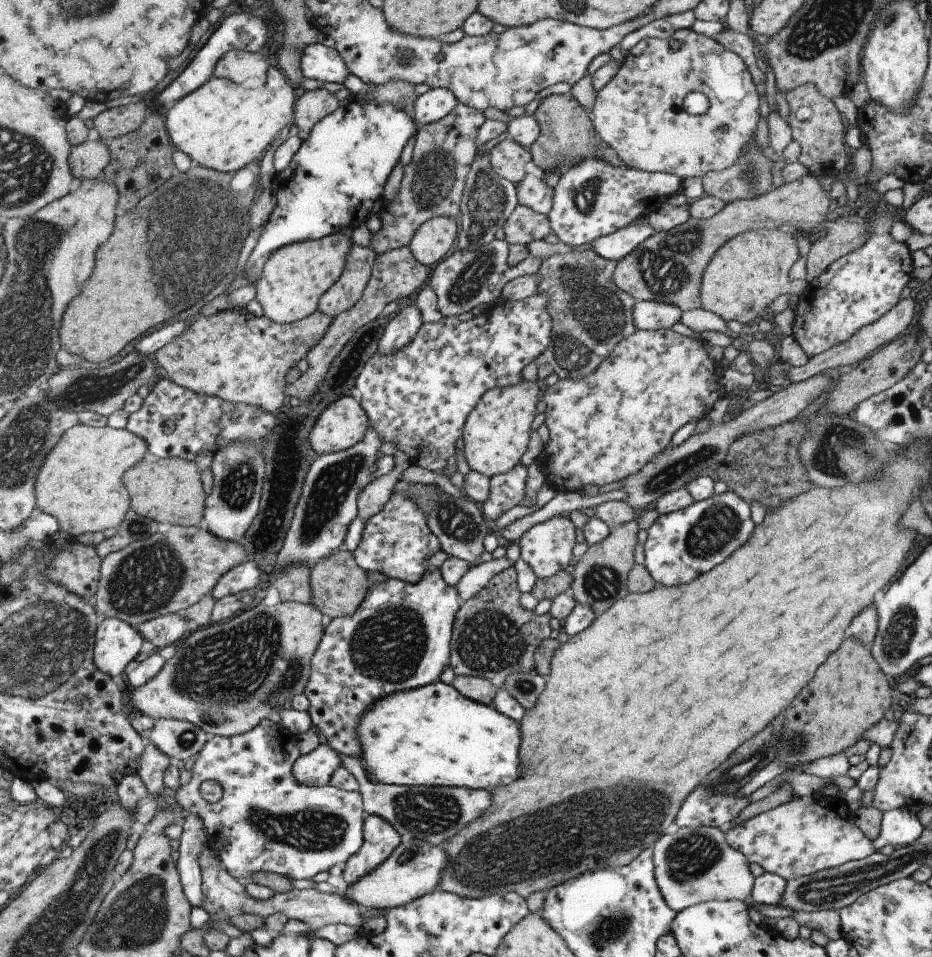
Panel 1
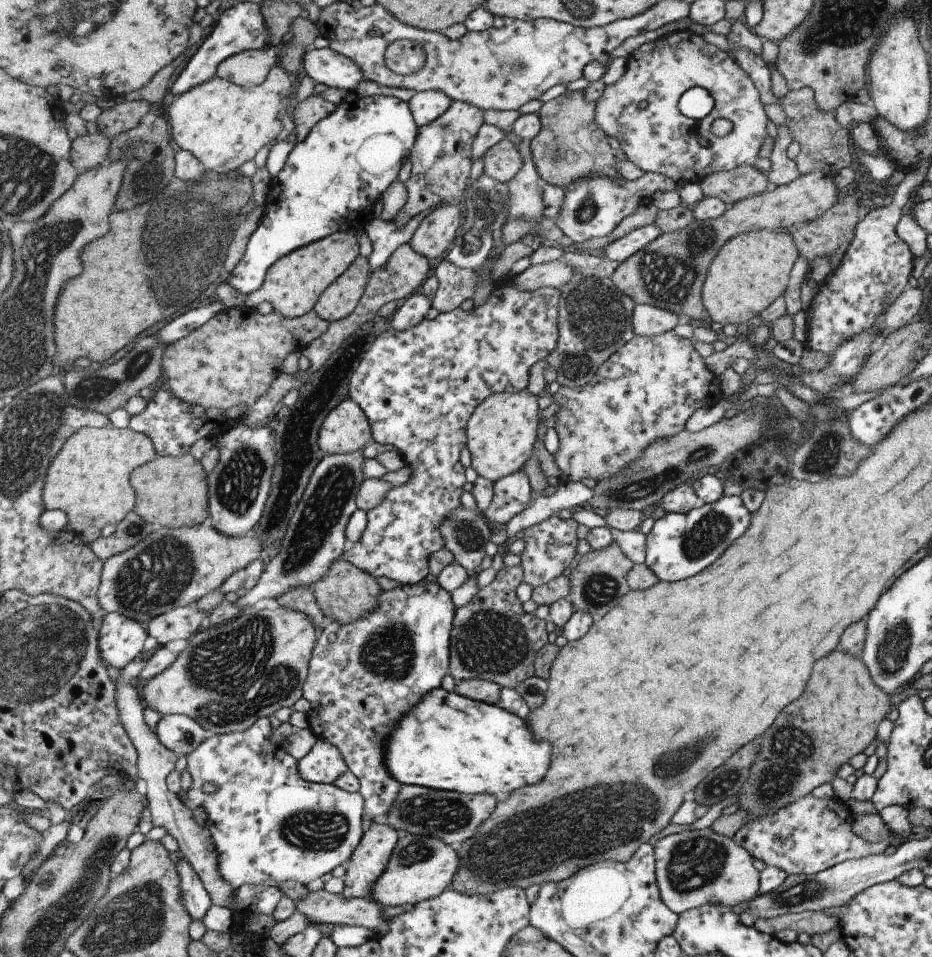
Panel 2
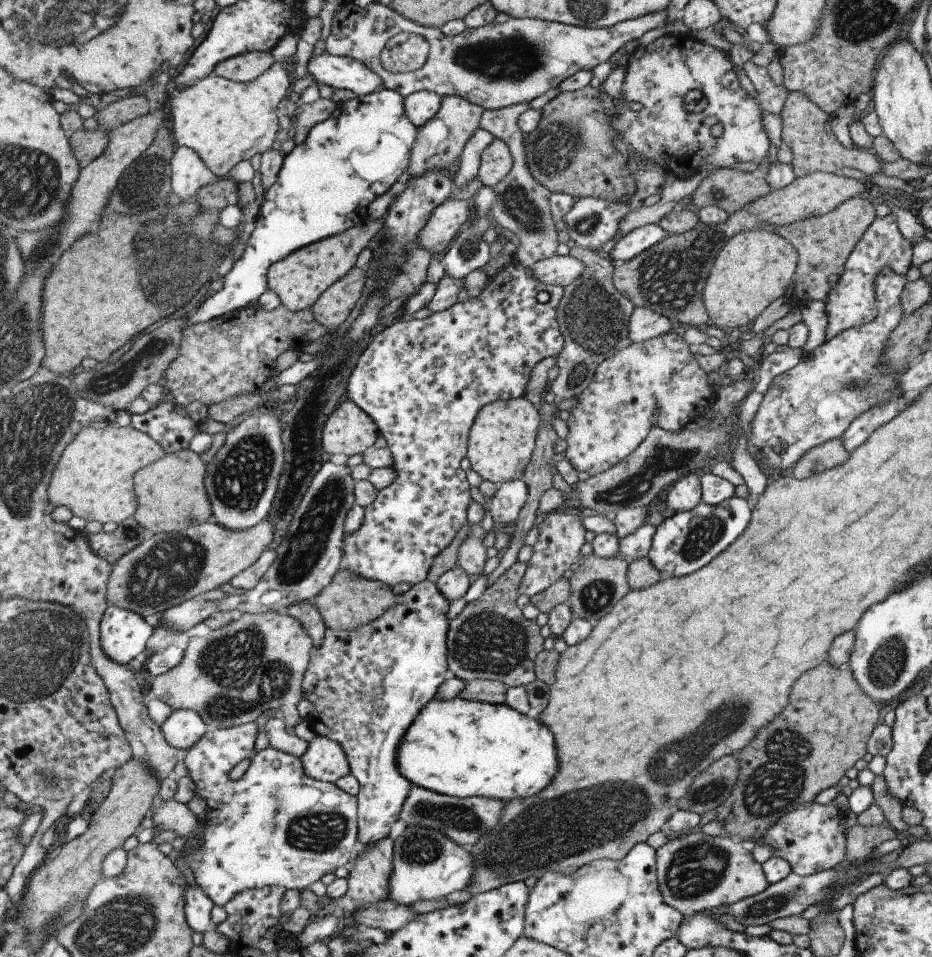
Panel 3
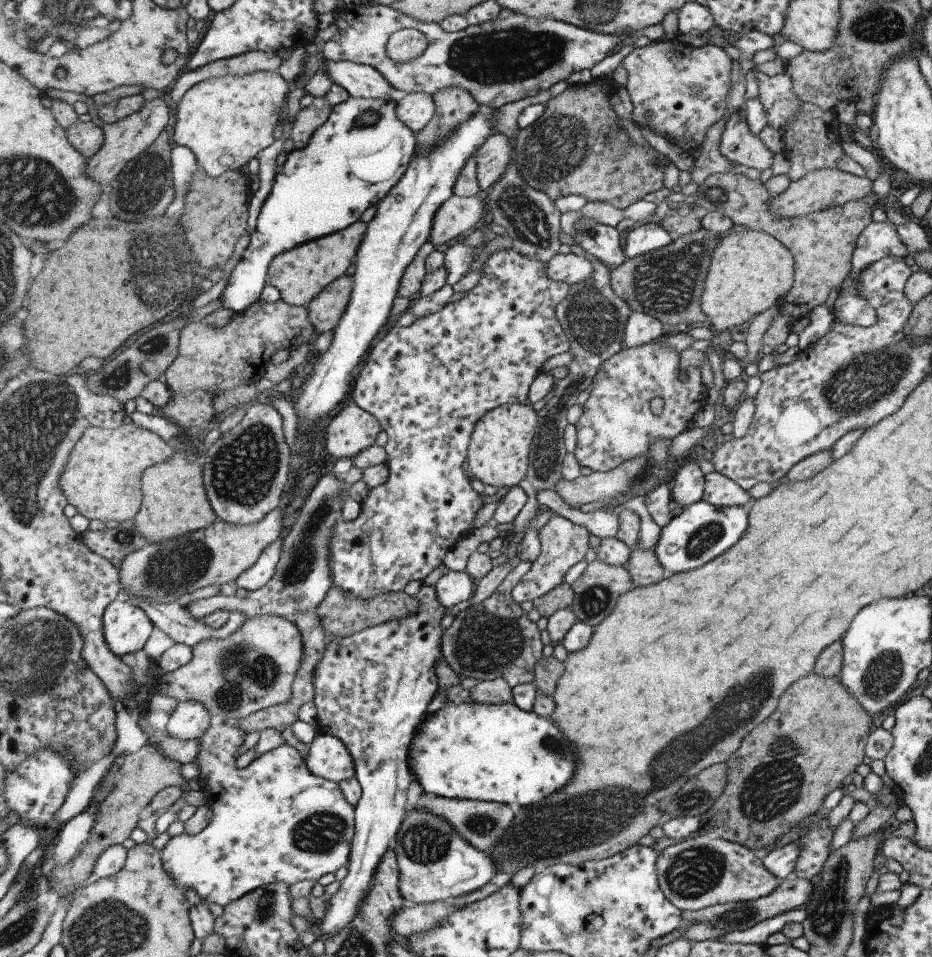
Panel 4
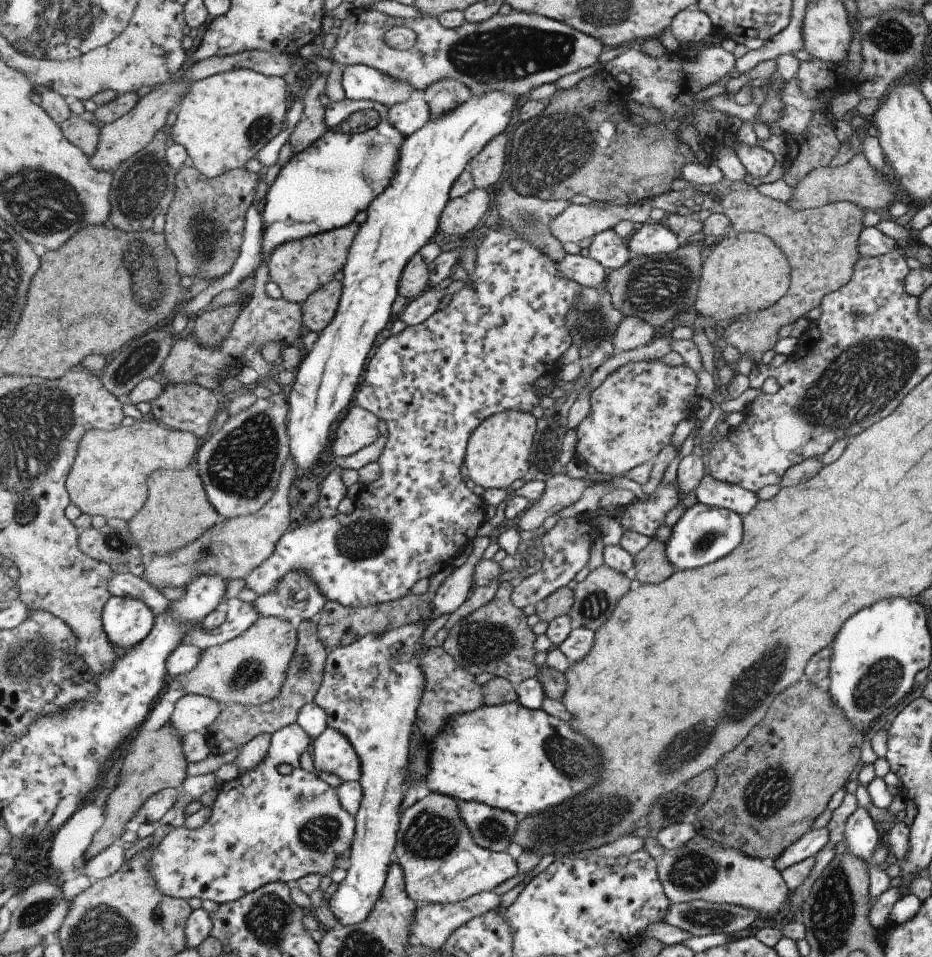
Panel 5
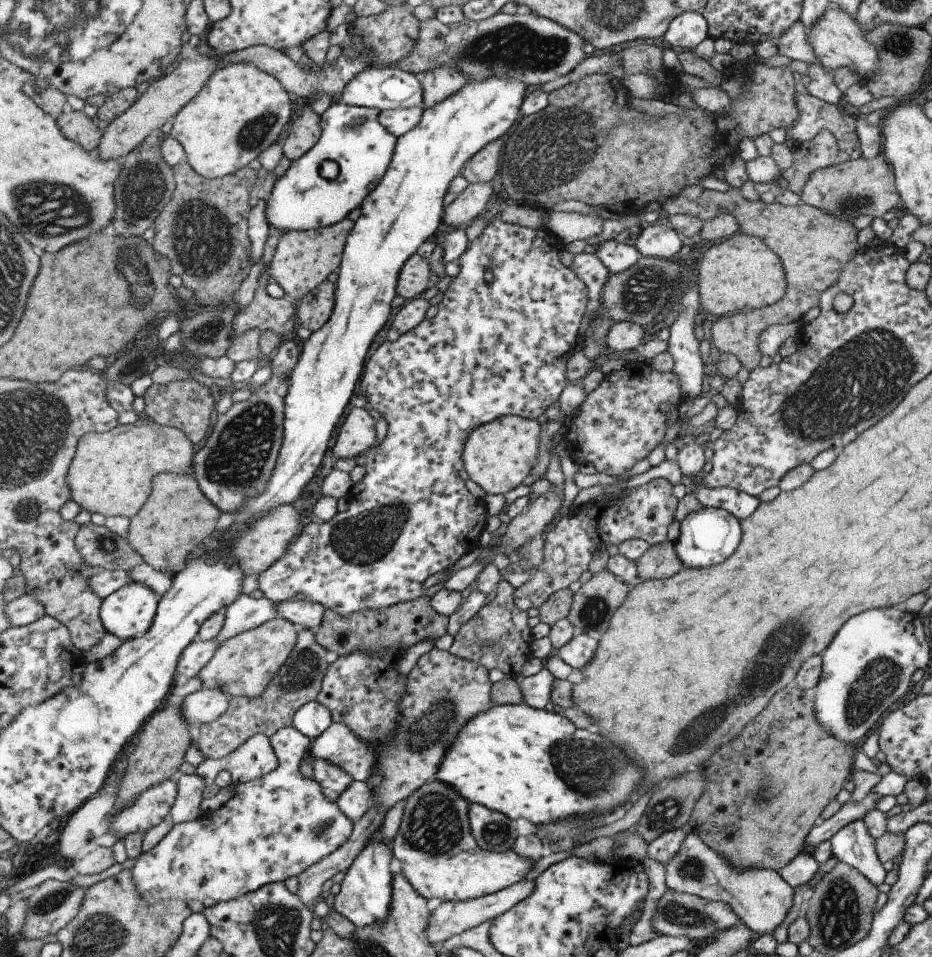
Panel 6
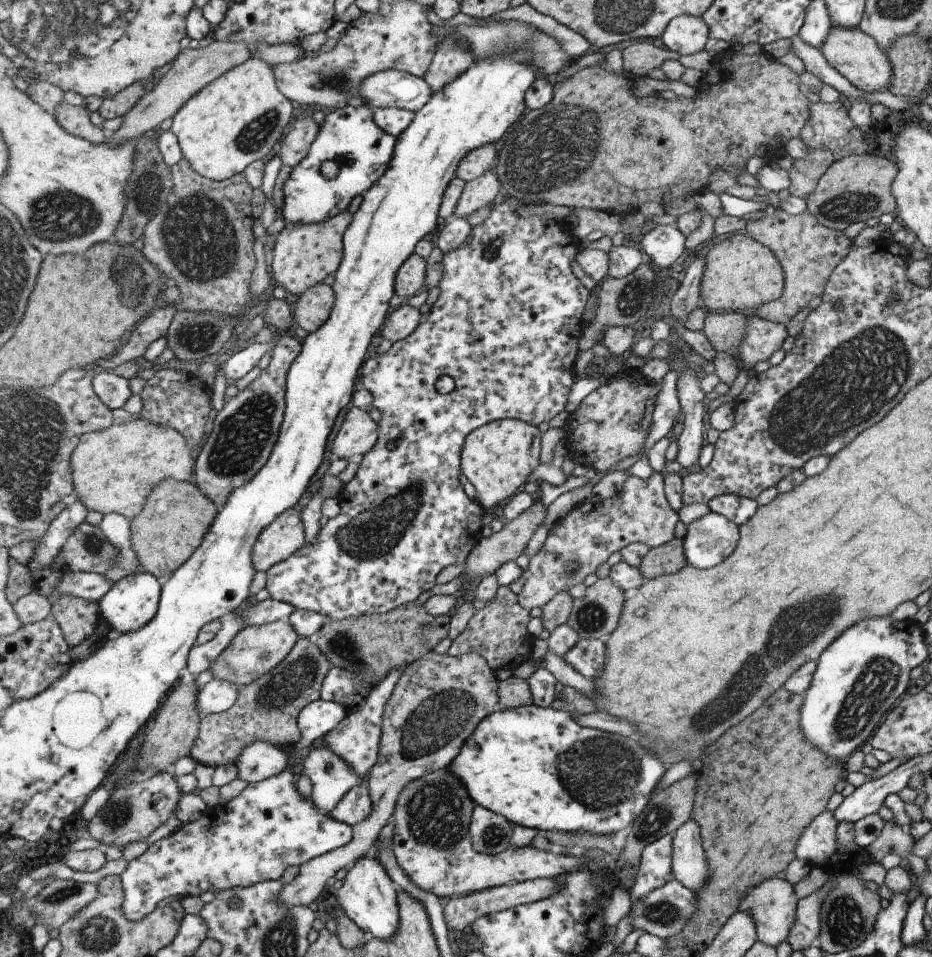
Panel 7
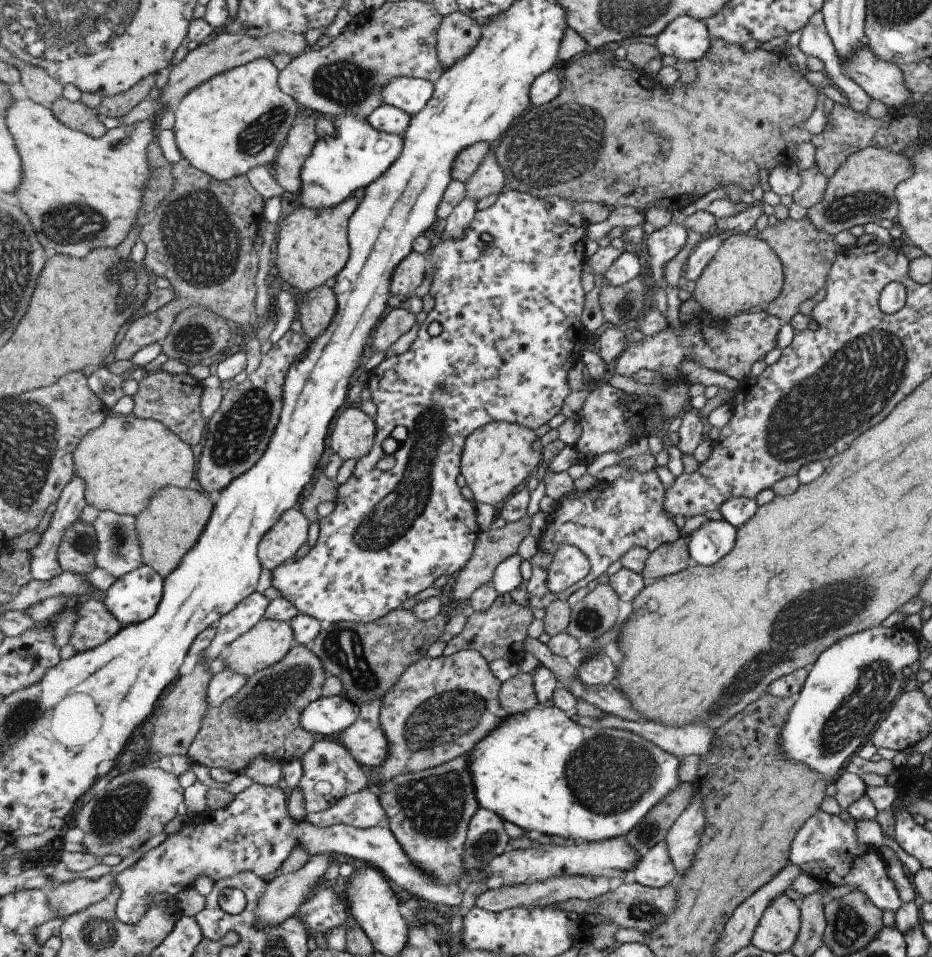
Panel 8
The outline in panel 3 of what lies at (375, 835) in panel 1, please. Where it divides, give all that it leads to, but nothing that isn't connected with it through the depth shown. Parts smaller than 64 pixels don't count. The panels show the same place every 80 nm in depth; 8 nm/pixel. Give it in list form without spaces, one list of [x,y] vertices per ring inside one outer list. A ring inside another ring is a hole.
[[[387,837],[381,839],[376,845],[369,845],[366,849],[359,851],[358,856],[350,862],[349,874],[347,877],[348,889],[344,896],[338,900],[341,909],[341,916],[346,921],[347,927],[355,925],[352,922],[353,911],[358,911],[361,905],[379,902],[380,900],[390,900],[390,878],[394,873],[394,842]]]

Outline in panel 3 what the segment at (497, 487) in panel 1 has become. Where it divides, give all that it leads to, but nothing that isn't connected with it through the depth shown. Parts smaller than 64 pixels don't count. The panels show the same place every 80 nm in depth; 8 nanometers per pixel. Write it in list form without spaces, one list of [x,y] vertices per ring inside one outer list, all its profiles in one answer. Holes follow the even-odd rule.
[[[519,477],[504,482],[490,504],[490,513],[497,524],[517,522],[530,495],[525,479]]]

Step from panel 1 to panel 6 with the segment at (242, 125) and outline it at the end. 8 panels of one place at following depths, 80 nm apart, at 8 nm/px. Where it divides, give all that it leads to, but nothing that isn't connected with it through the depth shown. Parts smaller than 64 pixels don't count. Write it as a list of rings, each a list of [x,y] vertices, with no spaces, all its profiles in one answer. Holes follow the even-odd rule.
[[[239,62],[217,69],[206,82],[199,94],[189,101],[174,119],[169,136],[177,139],[185,148],[188,162],[194,169],[208,179],[226,177],[247,168],[247,164],[274,142],[279,141],[288,131],[293,116],[293,100],[283,83],[273,75],[267,74],[253,63]]]

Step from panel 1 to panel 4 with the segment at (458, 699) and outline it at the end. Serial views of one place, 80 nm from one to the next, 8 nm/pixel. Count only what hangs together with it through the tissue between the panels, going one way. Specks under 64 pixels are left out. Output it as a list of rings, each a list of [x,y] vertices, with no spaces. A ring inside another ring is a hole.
[[[469,701],[447,705],[426,716],[410,742],[410,771],[425,792],[450,799],[498,802],[523,810],[563,788],[577,766],[567,735],[551,720],[533,711],[524,711],[515,703],[488,705]]]

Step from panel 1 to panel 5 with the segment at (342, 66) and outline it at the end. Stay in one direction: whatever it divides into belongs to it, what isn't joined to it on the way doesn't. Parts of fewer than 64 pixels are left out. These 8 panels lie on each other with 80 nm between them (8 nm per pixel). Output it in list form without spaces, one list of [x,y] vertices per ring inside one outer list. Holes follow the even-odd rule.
[[[362,64],[346,66],[341,84],[347,99],[377,101],[388,107],[405,102],[415,92],[407,81]]]

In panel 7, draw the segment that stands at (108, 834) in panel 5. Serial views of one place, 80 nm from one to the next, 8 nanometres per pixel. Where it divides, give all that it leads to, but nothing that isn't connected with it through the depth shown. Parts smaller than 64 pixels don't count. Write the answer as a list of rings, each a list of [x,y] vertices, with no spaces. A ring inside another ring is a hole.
[[[194,681],[187,686],[176,687],[167,700],[156,710],[149,722],[147,740],[138,756],[139,775],[163,773],[169,764],[177,764],[179,758],[191,756],[195,740],[200,733],[201,716],[198,711],[198,689]]]

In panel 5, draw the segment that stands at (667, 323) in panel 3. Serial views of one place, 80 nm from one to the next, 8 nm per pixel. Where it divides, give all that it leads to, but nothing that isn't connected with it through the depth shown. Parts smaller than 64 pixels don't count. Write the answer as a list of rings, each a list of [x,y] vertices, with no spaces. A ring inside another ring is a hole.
[[[637,316],[625,317],[614,334],[615,352],[633,350],[653,339],[653,327]]]

